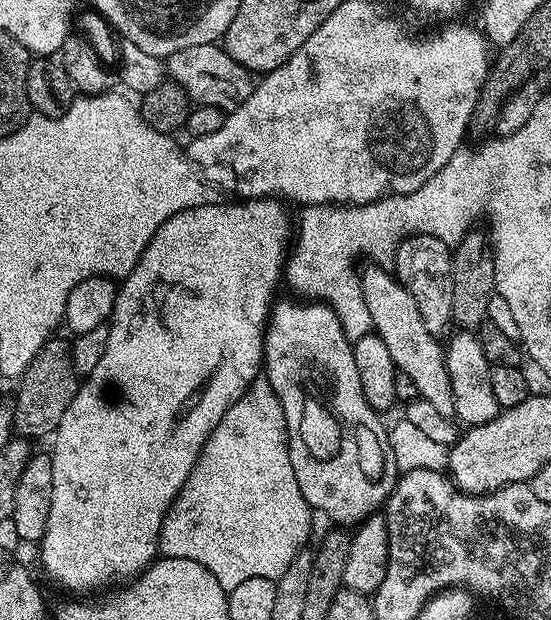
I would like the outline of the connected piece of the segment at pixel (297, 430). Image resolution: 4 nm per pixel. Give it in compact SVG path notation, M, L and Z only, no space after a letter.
M282 300L272 307L267 333L263 336L262 371L283 407L293 478L297 478L305 502L316 513L324 512L339 526L358 526L386 505L401 475L390 448L388 429L379 421L382 420L380 413L374 412L369 402L365 402L365 394L361 394L352 341L344 334L335 311L322 302Z

